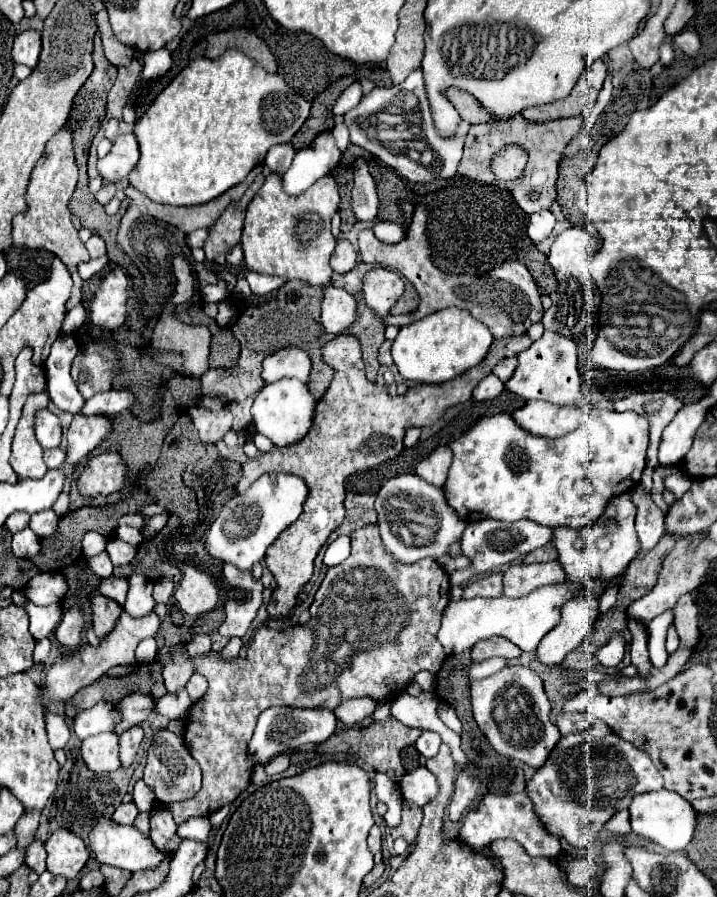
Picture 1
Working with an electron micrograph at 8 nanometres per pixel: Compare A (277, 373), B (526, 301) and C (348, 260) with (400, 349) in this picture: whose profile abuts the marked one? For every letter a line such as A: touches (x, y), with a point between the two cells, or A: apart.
A: apart
B: touches (462, 309)
C: apart

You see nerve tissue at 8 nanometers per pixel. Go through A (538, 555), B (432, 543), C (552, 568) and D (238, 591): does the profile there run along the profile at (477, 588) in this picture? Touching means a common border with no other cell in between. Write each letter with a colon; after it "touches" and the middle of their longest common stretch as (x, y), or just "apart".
A: apart
B: apart
C: touches (502, 584)
D: apart

